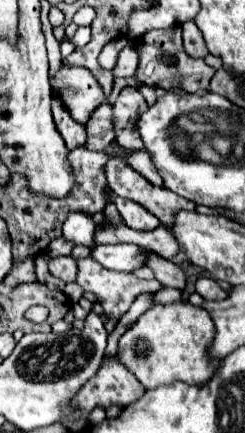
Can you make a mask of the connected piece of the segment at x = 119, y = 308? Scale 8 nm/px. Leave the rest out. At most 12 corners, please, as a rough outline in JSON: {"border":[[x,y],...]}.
{"border":[[92,258],[76,264],[76,282],[120,318],[158,280],[112,272]]}

